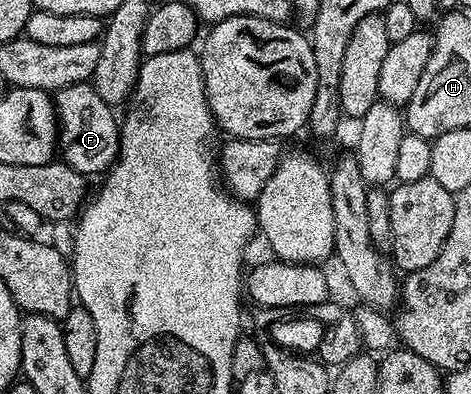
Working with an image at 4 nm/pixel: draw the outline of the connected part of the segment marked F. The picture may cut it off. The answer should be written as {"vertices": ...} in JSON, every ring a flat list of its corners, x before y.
{"vertices":[[92,84,71,85,56,90,55,108,59,122,59,157,75,171,92,175,104,174,117,162,121,151,119,117,114,106,108,105]]}

